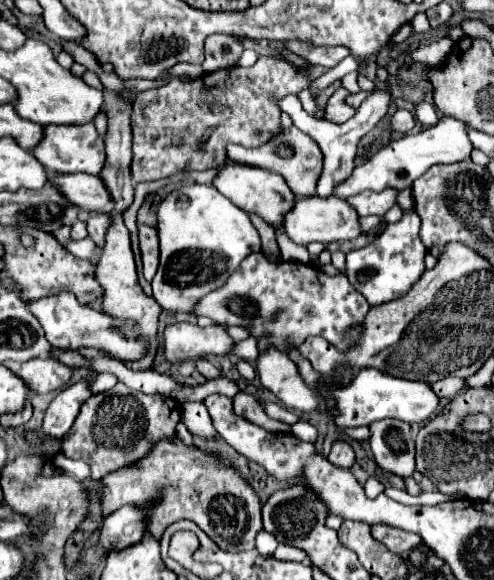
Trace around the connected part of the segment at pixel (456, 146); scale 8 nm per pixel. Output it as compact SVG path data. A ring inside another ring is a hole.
M442 118L436 126L422 130L420 134L408 134L404 138L392 140L388 146L384 146L380 152L376 152L366 164L356 166L352 176L348 180L344 180L344 184L340 184L340 188L336 188L336 196L338 198L348 198L354 194L360 194L362 190L384 190L384 188L396 188L396 190L404 190L410 188L412 182L422 176L430 166L434 164L454 164L460 160L470 158L474 146L468 138L466 132L466 124L456 120L456 118Z

